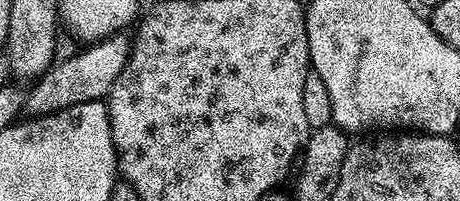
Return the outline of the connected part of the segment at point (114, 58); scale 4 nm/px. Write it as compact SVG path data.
M121 31L81 48L84 49L81 53L72 53L64 58L61 56L47 71L35 78L33 85L36 86L27 90L24 113L33 117L44 117L48 113L56 113L59 109L78 103L104 101L114 87L118 75L122 75L126 67L132 53L132 42L133 38L127 32Z

